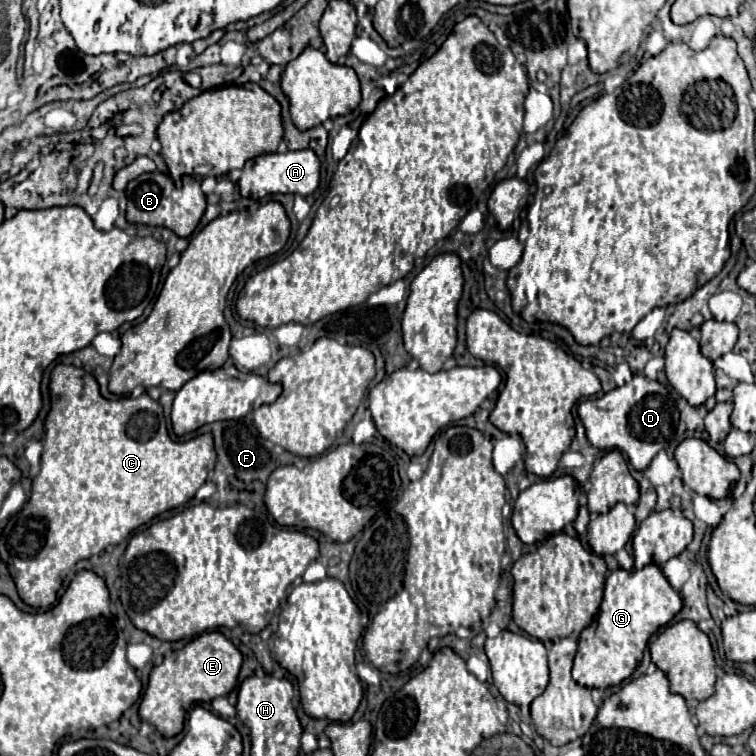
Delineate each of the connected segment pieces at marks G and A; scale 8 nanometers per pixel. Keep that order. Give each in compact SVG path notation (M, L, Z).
M656 564L640 570L618 568L608 574L604 600L596 620L580 632L572 678L586 688L608 688L626 680L642 660L648 638L666 626L682 608L680 594L670 586Z
M294 150L284 154L262 154L254 160L248 160L242 168L242 176L238 180L240 194L244 198L260 200L270 194L302 194L310 196L320 182L320 160L312 150Z

